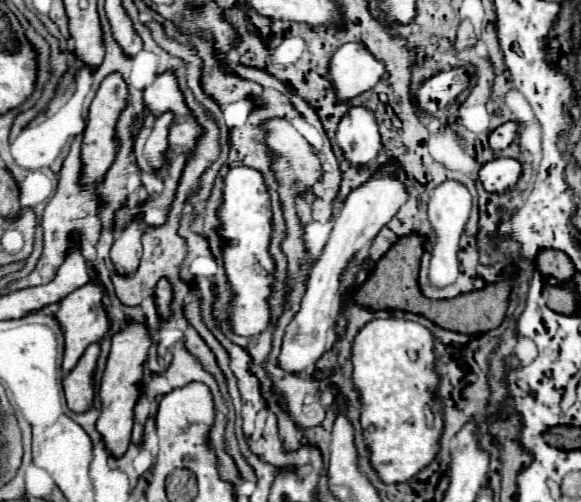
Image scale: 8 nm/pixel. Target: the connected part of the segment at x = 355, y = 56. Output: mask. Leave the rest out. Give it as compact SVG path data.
M346 43L336 49L328 63L328 83L334 99L340 105L348 105L354 97L370 91L384 73L384 63L372 59L360 43Z

